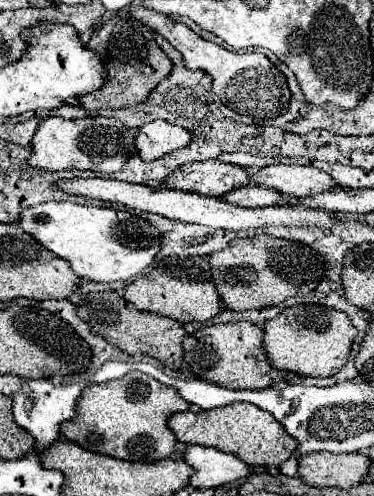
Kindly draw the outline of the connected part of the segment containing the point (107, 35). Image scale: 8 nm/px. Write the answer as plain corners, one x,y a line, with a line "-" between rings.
114,16
106,20
100,28
92,32
86,48
96,52
108,70
108,78
100,90
78,96
80,106
86,110
100,110
100,108
116,110
146,102
150,92
158,86
158,82
164,80
172,70
172,60
154,42
150,28
146,28
142,22
138,22
132,16
130,18

